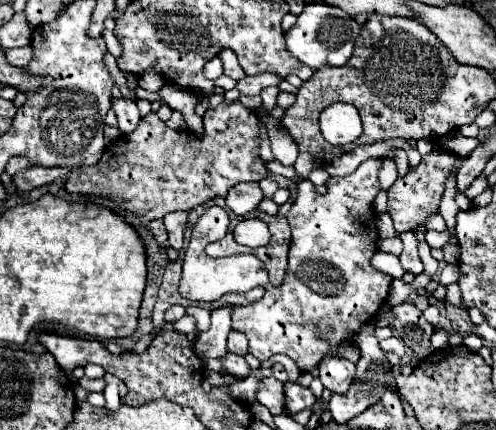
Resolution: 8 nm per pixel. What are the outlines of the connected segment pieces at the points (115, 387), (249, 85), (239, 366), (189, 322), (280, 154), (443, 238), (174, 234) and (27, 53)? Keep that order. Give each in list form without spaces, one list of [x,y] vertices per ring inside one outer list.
[[[106,372],[104,376],[104,382],[106,382],[106,388],[104,388],[104,398],[106,398],[106,410],[116,410],[120,408],[120,378]]]
[[[264,72],[258,76],[246,76],[236,82],[236,90],[244,96],[258,96],[266,86],[276,86],[280,80],[282,80],[280,76],[270,72]]]
[[[228,352],[226,356],[220,358],[220,362],[222,362],[222,366],[226,368],[226,372],[230,372],[232,376],[242,376],[242,378],[244,378],[244,376],[250,374],[248,362],[246,362],[242,356],[238,356],[238,354]]]
[[[184,316],[180,318],[176,324],[174,324],[174,330],[176,332],[182,332],[182,334],[196,334],[198,328],[196,328],[196,318],[194,316]]]
[[[268,118],[268,136],[270,136],[272,152],[274,152],[276,160],[280,160],[284,166],[294,166],[294,162],[298,158],[298,146],[284,132],[278,118]]]
[[[428,230],[428,244],[432,248],[442,248],[446,242],[450,240],[450,232],[436,232],[436,230]]]
[[[172,212],[164,216],[164,226],[168,230],[168,244],[176,250],[182,248],[184,242],[184,230],[188,226],[188,214],[186,212]]]
[[[22,46],[22,48],[14,48],[14,50],[6,50],[6,58],[10,64],[16,66],[26,66],[32,60],[32,46]]]

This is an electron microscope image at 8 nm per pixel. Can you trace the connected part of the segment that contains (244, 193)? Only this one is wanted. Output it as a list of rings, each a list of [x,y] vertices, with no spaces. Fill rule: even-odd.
[[[244,182],[244,184],[236,184],[228,190],[228,196],[226,196],[226,206],[238,214],[238,216],[244,216],[248,214],[250,210],[254,210],[258,206],[258,202],[262,200],[262,190],[258,186],[258,182]]]

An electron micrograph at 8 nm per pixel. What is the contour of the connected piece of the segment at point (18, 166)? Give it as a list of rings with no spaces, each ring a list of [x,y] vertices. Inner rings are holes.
[[[12,158],[12,160],[8,160],[8,164],[6,164],[6,172],[10,174],[10,176],[14,176],[16,172],[22,172],[22,170],[26,170],[30,166],[30,162],[26,160],[26,158]]]

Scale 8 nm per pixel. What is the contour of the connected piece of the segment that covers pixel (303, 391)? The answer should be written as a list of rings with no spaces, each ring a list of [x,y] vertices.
[[[286,382],[284,390],[286,390],[286,412],[290,412],[290,414],[310,408],[316,402],[316,396],[312,394],[312,390],[300,386],[298,382],[296,384]]]

